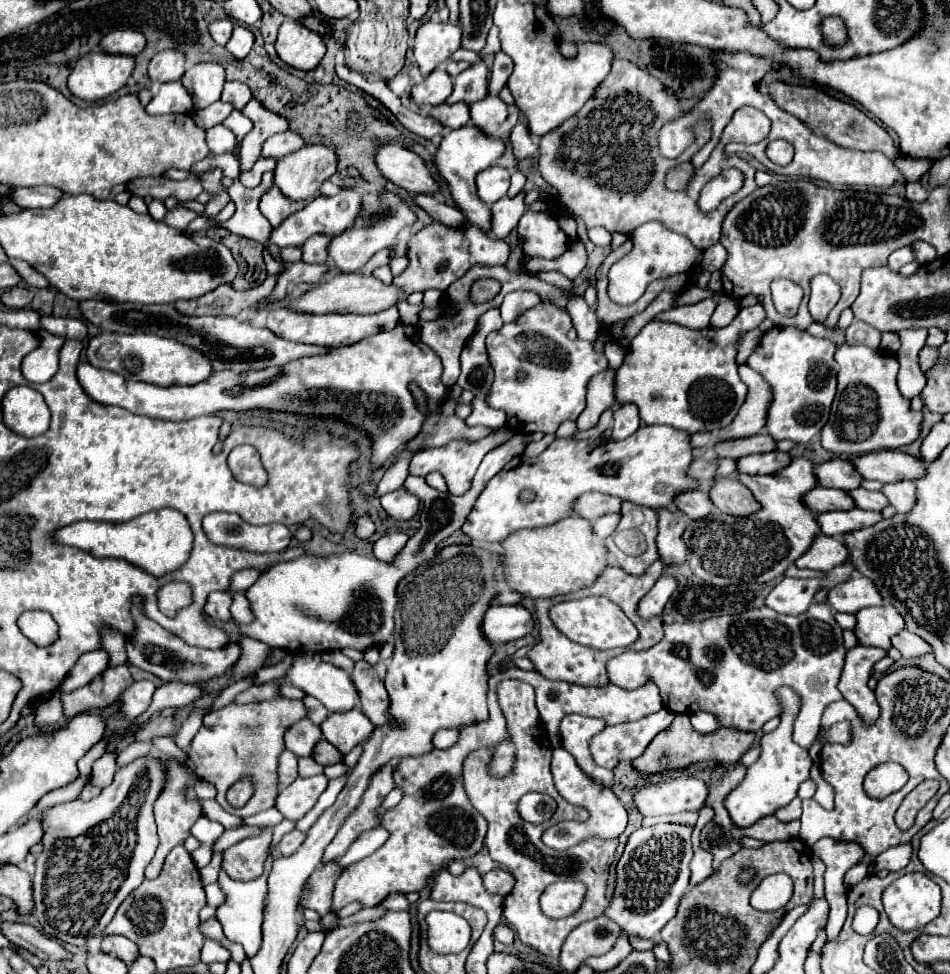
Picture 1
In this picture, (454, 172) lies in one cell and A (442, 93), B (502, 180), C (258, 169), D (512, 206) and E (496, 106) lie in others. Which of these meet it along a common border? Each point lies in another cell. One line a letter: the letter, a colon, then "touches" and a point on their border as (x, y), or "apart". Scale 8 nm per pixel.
A: apart
B: touches (476, 187)
C: apart
D: touches (491, 220)
E: touches (482, 130)

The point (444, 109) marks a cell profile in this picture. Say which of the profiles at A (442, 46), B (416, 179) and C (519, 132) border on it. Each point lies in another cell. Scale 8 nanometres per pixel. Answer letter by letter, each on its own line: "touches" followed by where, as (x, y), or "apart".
A: apart
B: apart
C: apart

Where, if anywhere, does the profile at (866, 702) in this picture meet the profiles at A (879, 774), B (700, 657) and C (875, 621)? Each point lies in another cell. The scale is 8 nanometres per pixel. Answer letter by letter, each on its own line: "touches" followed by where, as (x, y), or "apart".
A: apart
B: touches (840, 677)
C: touches (872, 646)

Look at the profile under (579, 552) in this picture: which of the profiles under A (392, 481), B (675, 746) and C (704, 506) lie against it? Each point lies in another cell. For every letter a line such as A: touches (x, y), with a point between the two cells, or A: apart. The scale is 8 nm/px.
A: apart
B: apart
C: apart

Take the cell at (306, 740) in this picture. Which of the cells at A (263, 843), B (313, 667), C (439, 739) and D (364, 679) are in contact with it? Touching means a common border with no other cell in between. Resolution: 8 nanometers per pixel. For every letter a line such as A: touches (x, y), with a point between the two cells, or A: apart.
A: apart
B: apart
C: apart
D: apart

